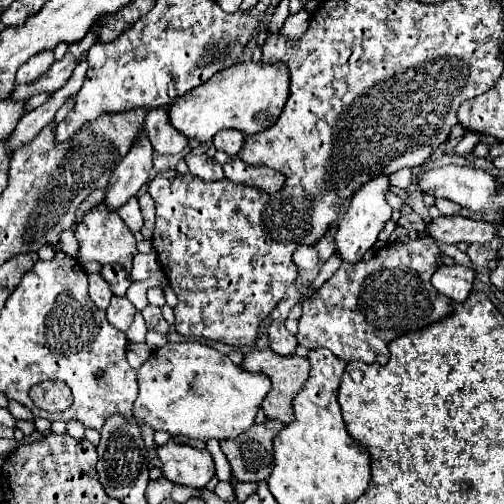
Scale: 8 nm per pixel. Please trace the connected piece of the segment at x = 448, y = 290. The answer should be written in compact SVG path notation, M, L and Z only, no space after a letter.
M441 266L441 270L433 274L431 282L449 300L465 302L467 296L471 294L471 290L473 290L475 276L477 276L475 268L467 268L467 266Z

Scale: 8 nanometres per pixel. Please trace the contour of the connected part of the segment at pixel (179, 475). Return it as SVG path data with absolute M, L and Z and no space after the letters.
M173 440L159 448L161 472L167 480L181 486L205 486L215 476L215 464L207 450L175 444Z

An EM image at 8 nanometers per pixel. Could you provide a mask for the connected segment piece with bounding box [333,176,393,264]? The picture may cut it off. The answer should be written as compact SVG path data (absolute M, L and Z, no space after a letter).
M377 176L373 178L371 182L367 182L365 186L361 186L353 200L351 200L351 206L345 214L345 218L339 220L337 224L337 232L333 236L335 240L335 254L339 254L339 258L347 264L357 264L363 260L363 254L377 242L377 236L379 232L383 230L385 222L391 218L391 206L387 204L385 200L385 192L391 188L389 184L389 178L387 176Z

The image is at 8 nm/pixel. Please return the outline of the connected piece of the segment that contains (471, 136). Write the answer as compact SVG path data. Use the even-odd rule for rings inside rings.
M471 131L465 132L463 138L459 141L457 146L455 147L456 154L458 156L464 157L470 155L477 142L479 142L478 134Z

